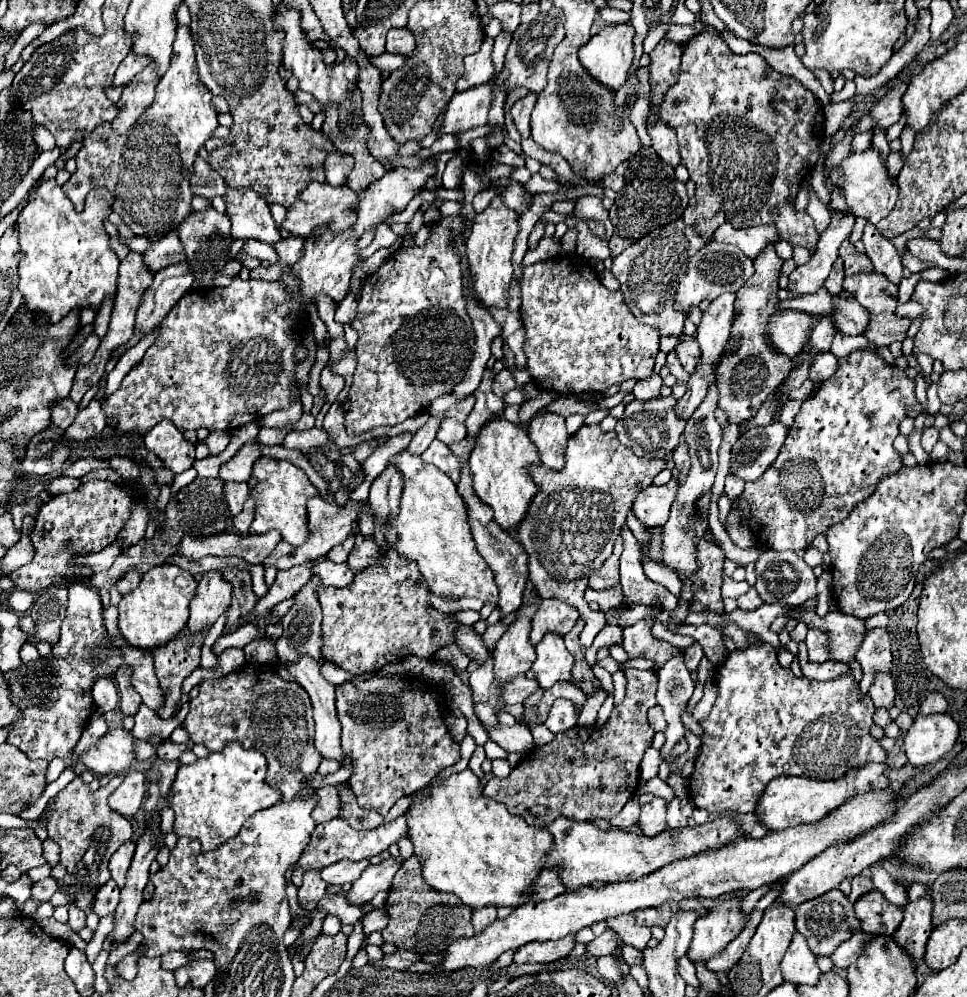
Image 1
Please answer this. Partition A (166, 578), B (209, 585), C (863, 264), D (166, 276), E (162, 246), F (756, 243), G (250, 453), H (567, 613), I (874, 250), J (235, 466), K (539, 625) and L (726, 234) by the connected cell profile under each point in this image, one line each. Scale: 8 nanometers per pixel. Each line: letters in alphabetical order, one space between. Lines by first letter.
A
B
C
D
E
F L
G J
H K
I

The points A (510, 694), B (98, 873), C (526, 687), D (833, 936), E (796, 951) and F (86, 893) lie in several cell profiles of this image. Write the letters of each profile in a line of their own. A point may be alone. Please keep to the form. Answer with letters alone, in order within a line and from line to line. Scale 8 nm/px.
A C
B F
D
E

